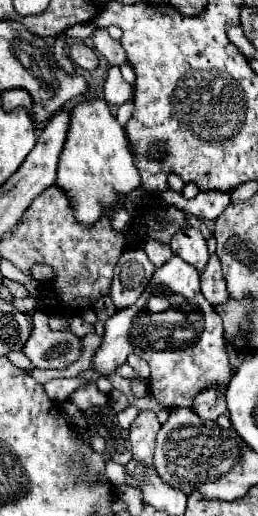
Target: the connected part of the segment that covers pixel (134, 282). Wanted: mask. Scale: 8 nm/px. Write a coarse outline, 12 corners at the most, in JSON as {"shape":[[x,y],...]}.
{"shape":[[126,249],[110,297],[132,307],[156,267],[142,249]]}

